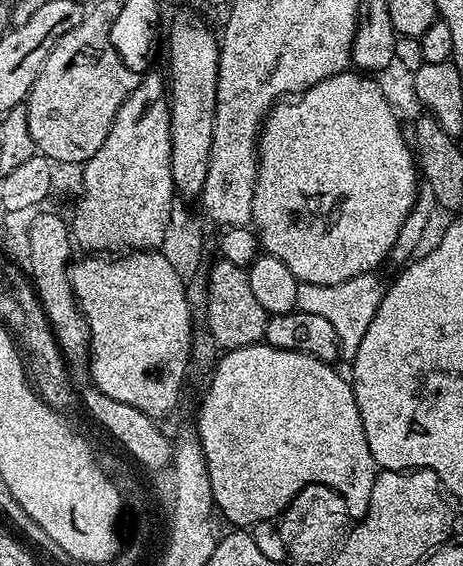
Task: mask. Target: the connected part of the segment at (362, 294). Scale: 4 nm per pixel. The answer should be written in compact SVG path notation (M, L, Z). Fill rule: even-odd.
M371 272L352 276L352 280L344 280L340 284L308 284L299 282L296 288L296 304L299 310L312 312L312 316L320 316L332 323L338 337L338 348L343 359L352 360L360 348L360 340L364 340L364 332L368 332L368 324L376 316L382 303L384 282L378 279L377 273Z

